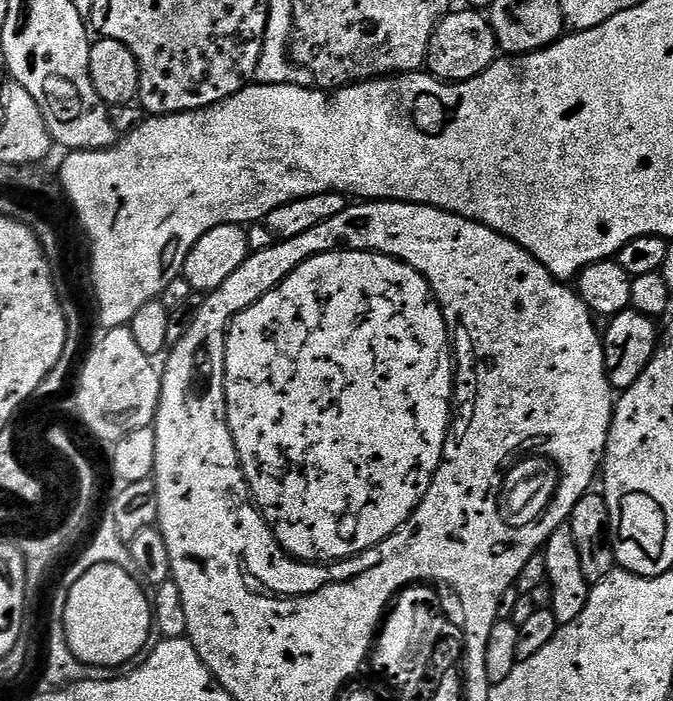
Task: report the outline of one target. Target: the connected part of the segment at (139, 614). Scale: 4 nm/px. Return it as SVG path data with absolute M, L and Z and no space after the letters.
M98 564L86 570L86 574L68 590L62 621L70 650L83 664L120 670L131 665L149 647L148 635L153 635L154 632L154 608L150 603L149 593L147 596L140 589L139 583L141 584L141 581L137 577L131 576L119 565Z

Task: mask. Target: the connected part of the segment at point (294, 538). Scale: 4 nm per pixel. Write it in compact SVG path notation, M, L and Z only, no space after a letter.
M337 250L327 252L321 256L311 256L302 266L298 266L286 279L270 294L263 296L254 306L242 310L227 325L225 338L225 402L224 407L228 415L228 425L234 438L234 446L238 450L240 464L244 468L244 477L248 479L248 491L251 492L253 501L260 509L260 515L272 528L277 542L284 547L289 556L305 562L335 562L356 556L359 552L370 550L374 545L381 544L390 534L394 534L412 517L412 512L422 502L434 474L444 458L444 443L448 440L450 417L454 412L454 352L450 347L450 329L444 321L444 312L440 303L432 292L431 286L424 281L424 276L418 274L409 264L403 264L392 256L381 256L379 252L354 252L351 250Z

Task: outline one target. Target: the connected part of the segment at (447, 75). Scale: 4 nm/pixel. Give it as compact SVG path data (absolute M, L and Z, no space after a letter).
M480 10L456 11L449 11L448 15L436 23L436 29L428 43L427 71L445 82L473 80L498 59L496 35L489 17Z

